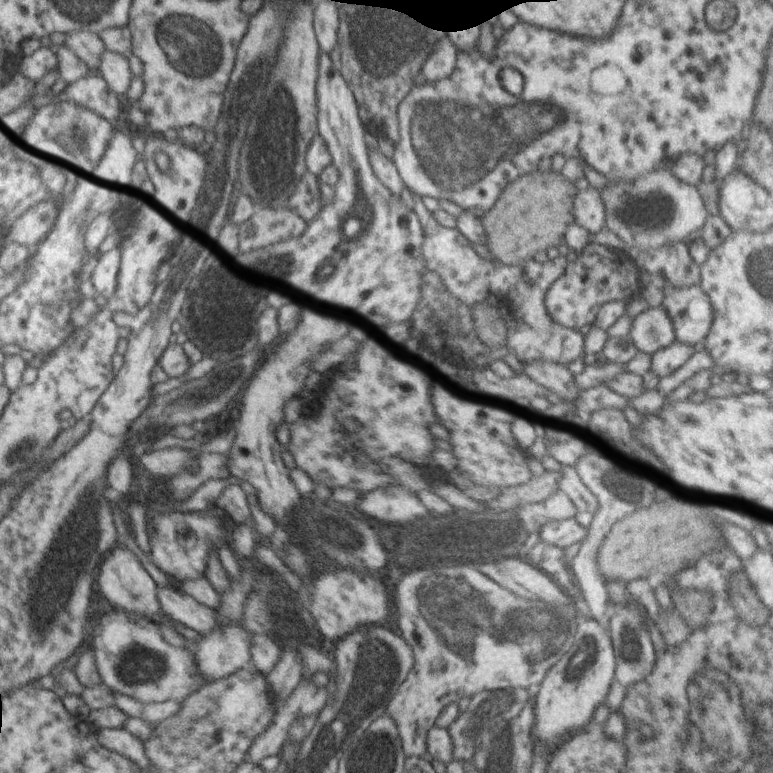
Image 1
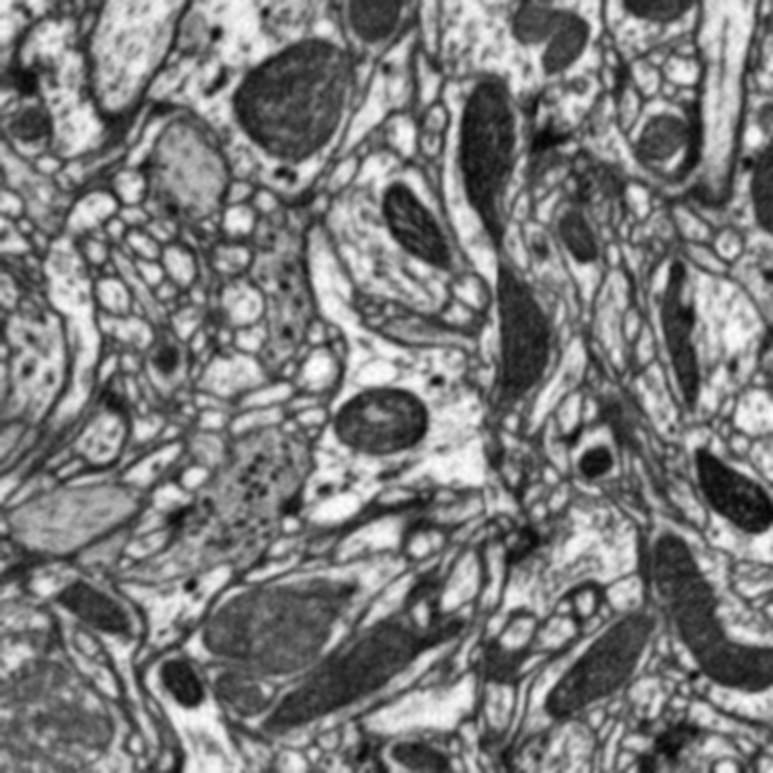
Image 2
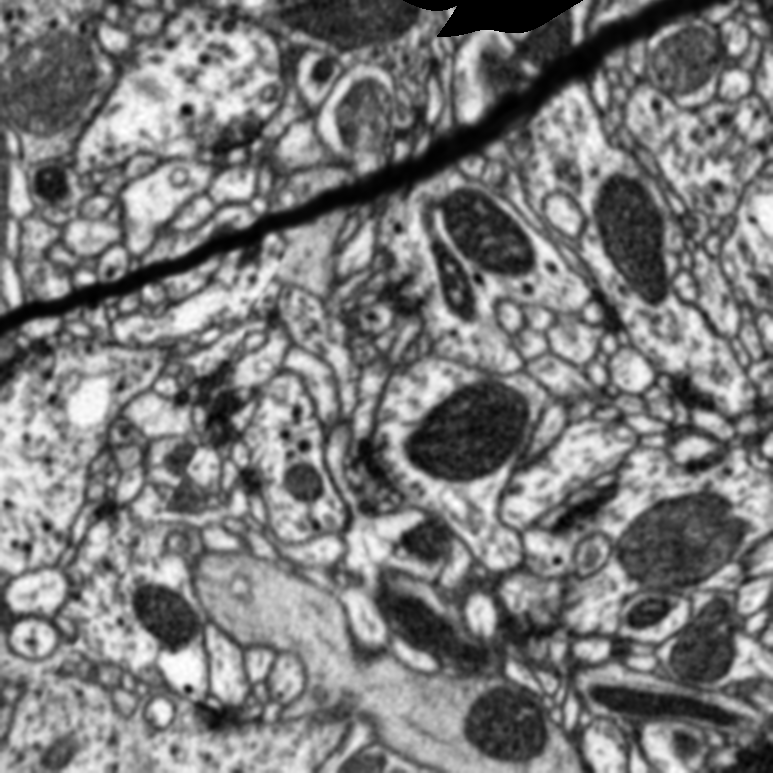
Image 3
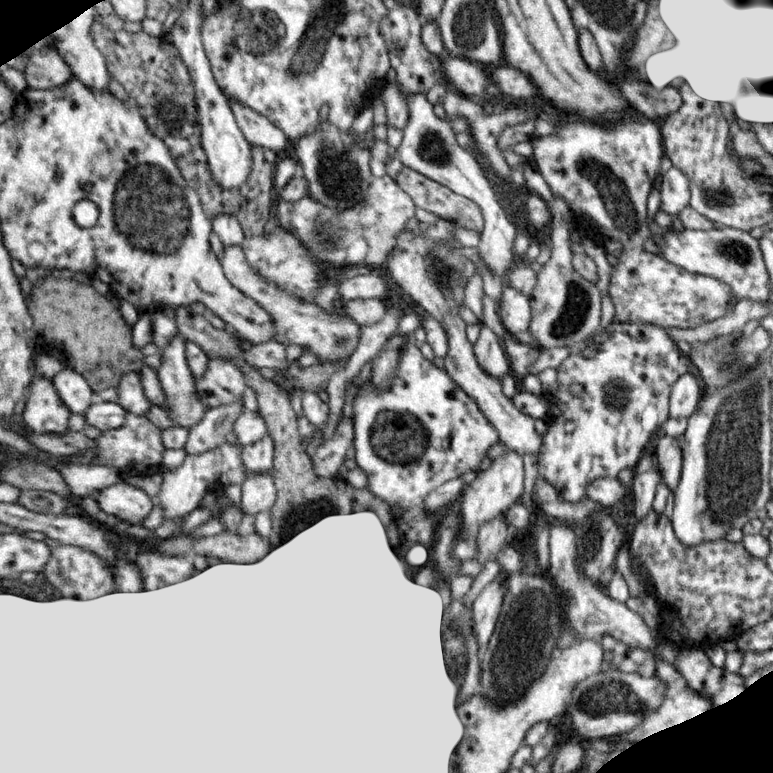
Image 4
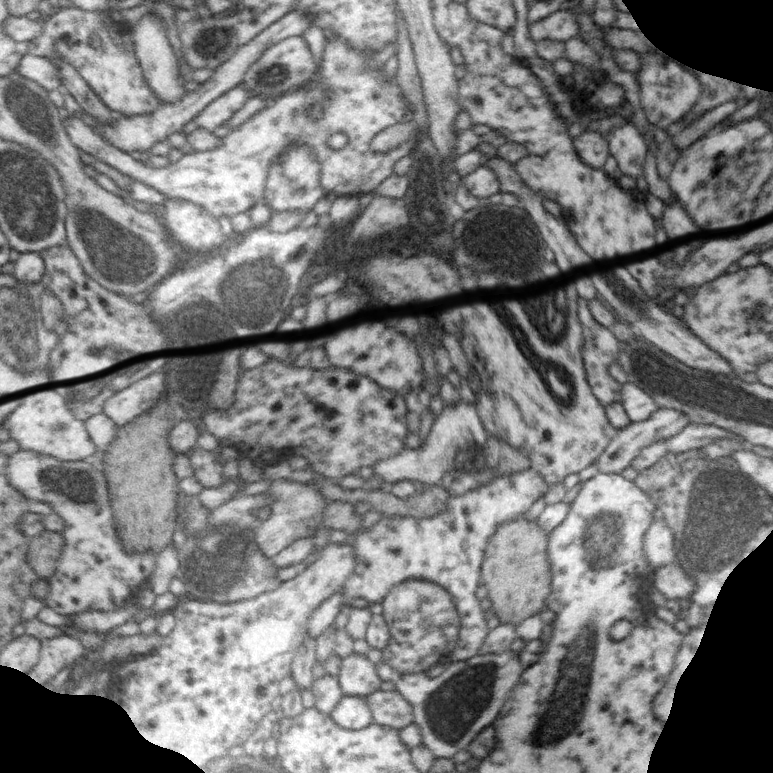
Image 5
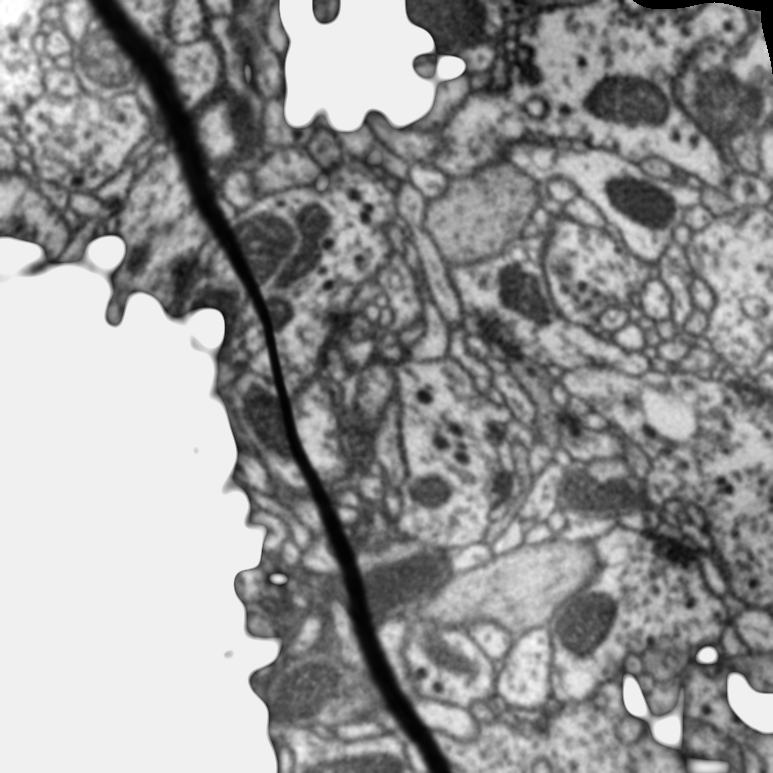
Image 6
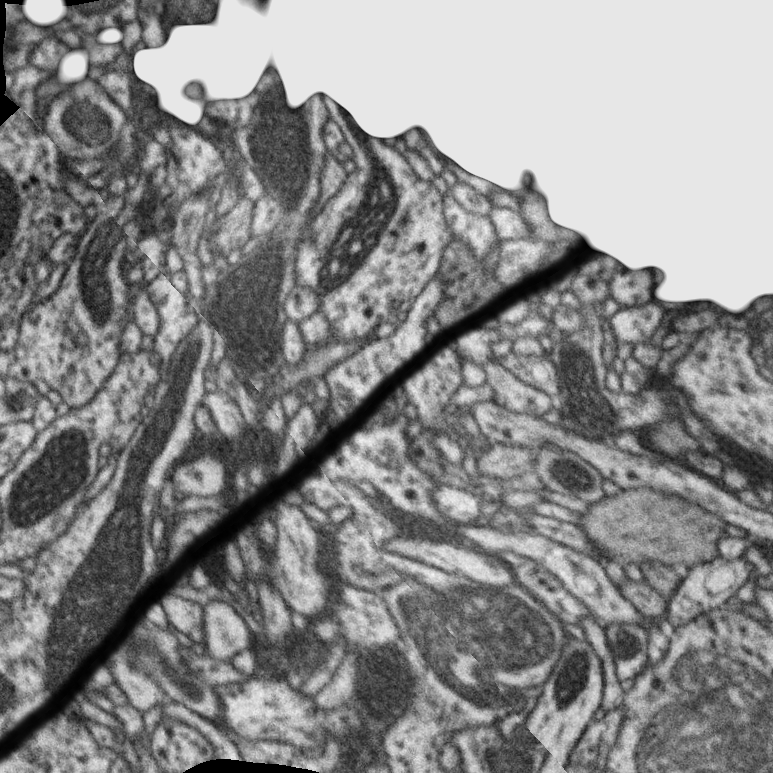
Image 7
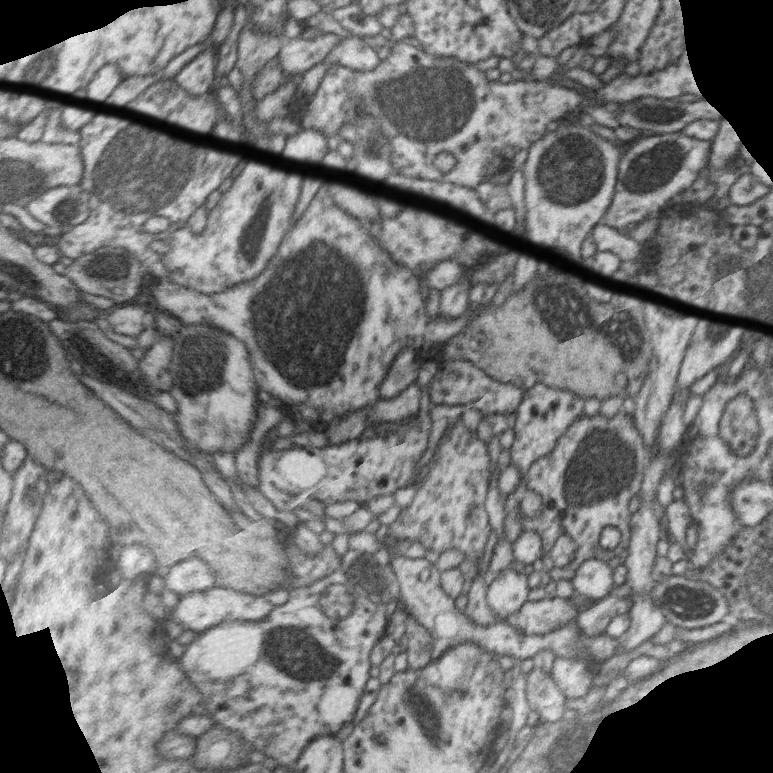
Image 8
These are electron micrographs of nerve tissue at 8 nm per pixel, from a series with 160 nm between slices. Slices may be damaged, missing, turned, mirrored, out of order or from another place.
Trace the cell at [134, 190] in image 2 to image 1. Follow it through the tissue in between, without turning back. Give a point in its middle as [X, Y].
[589, 209]

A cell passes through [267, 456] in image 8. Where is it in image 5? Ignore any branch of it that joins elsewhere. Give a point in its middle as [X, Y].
[346, 421]

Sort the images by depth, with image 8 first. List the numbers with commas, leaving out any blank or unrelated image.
8, 3, 6, 5, 1, 7, 2, 4

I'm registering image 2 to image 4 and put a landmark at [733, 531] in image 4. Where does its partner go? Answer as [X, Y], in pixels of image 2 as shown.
[578, 709]

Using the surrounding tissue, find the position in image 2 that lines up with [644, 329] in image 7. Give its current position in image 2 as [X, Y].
[105, 326]

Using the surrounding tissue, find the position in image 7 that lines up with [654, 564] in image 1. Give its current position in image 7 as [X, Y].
[615, 557]

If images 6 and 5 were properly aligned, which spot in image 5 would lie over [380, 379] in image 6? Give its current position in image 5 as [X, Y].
[395, 363]

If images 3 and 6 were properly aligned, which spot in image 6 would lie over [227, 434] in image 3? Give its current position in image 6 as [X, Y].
[512, 444]

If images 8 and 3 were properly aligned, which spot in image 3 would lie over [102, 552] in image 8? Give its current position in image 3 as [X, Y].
[302, 715]

